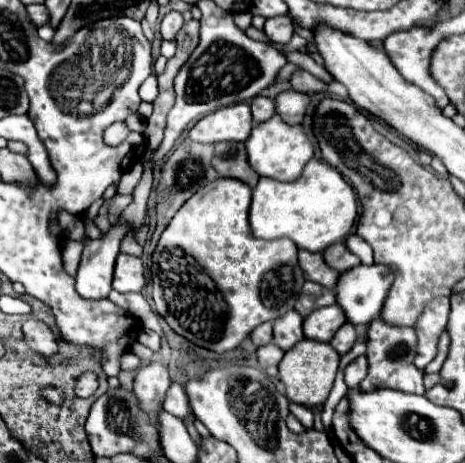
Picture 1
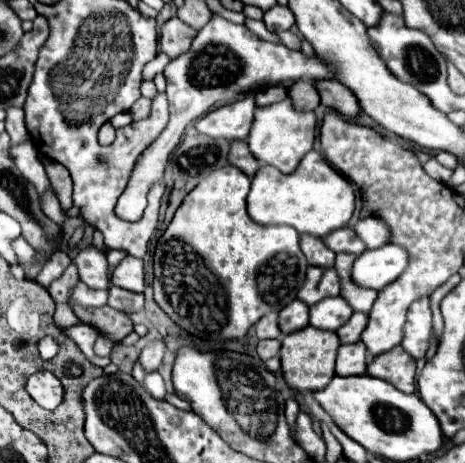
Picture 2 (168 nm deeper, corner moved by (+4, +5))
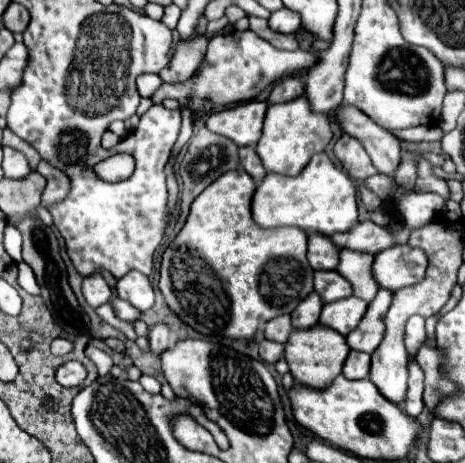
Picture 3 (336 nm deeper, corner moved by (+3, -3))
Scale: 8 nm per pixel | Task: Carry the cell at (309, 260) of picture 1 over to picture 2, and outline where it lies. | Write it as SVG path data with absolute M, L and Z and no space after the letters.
M300 236L300 248L308 260L310 266L320 266L320 268L332 268L334 266L334 252L330 252L322 238L316 236Z

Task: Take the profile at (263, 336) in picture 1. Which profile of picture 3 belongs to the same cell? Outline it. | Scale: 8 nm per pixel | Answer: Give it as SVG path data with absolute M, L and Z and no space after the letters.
M277 316L275 320L269 320L267 326L265 326L265 338L267 340L273 340L273 342L279 342L279 344L285 344L289 334L293 330L293 324L291 324L291 316Z

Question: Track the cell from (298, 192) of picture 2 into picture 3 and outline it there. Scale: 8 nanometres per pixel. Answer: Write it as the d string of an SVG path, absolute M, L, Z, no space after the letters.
M325 152L315 154L305 170L295 176L267 174L259 182L253 196L253 220L263 228L299 226L307 232L319 232L331 236L335 232L347 232L357 224L357 190L347 172L339 170Z

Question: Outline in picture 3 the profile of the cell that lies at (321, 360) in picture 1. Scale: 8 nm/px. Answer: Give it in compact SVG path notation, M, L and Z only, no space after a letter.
M315 324L313 328L291 332L289 340L285 342L285 360L289 364L289 370L295 378L295 382L307 384L313 388L325 388L341 372L349 350L351 348L349 348L345 336L341 336L333 328L323 328L321 324Z

